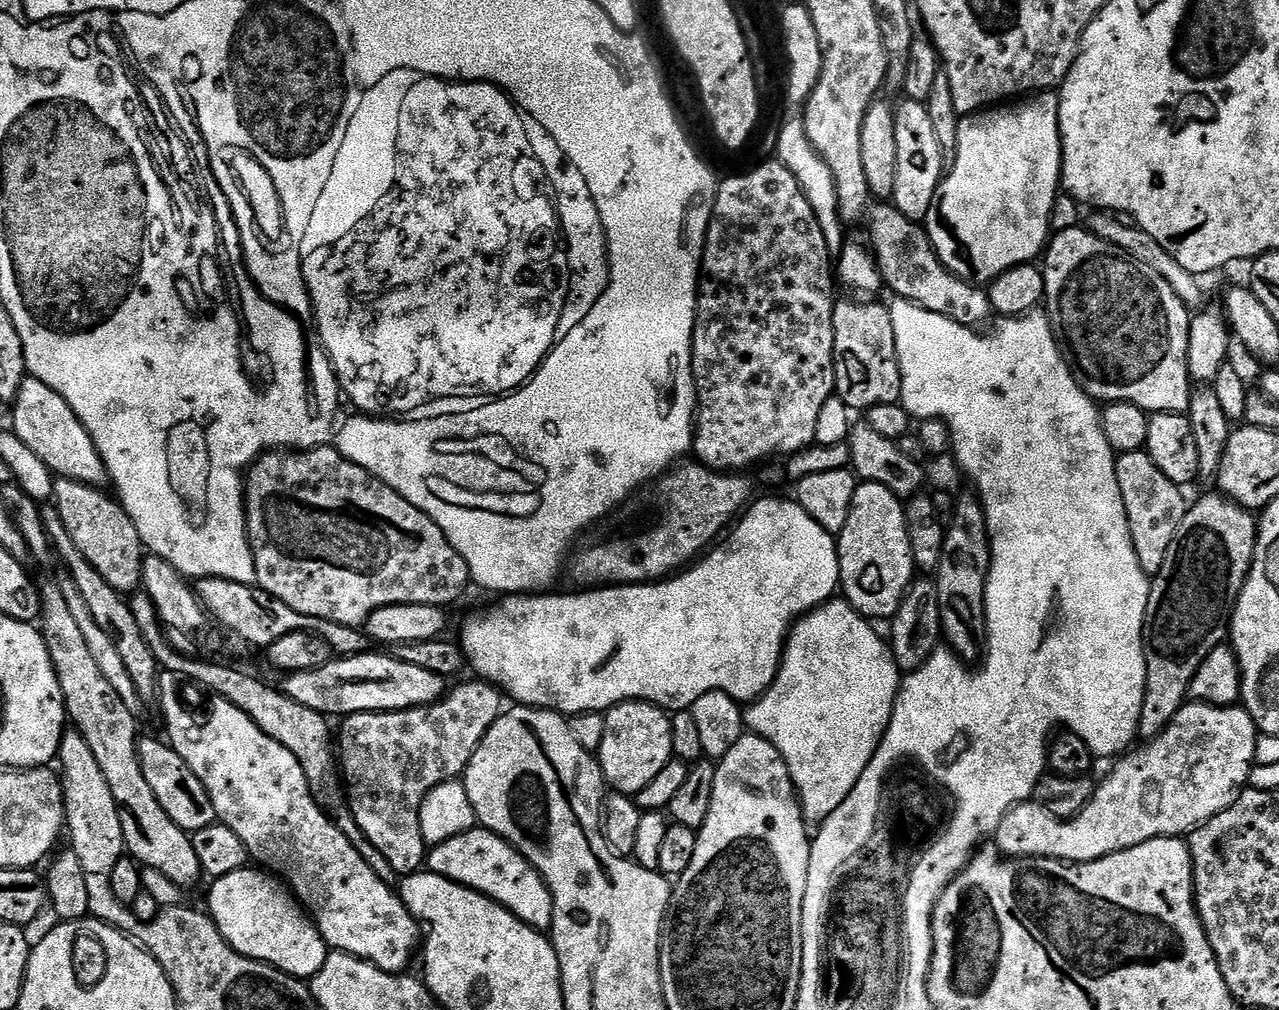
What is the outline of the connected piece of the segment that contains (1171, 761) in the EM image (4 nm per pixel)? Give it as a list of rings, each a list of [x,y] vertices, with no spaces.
[[[1185,702],[1178,710],[1178,714],[1174,714],[1174,718],[1170,724],[1162,730],[1162,734],[1158,734],[1154,739],[1133,747],[1131,751],[1121,755],[1119,759],[1113,763],[1117,764],[1113,766],[1112,773],[1110,773],[1104,781],[1099,781],[1099,783],[1096,784],[1095,794],[1092,795],[1090,802],[1078,815],[1072,816],[1068,820],[1060,820],[1054,814],[1042,810],[1042,806],[1038,806],[1035,802],[1015,804],[998,822],[994,833],[994,846],[1000,851],[1000,855],[1005,858],[1029,860],[1029,858],[1033,856],[1034,858],[1062,860],[1069,864],[1085,864],[1086,862],[1097,860],[1098,858],[1106,858],[1106,854],[1114,854],[1118,850],[1128,850],[1130,846],[1138,846],[1142,842],[1150,842],[1150,838],[1158,838],[1159,836],[1183,837],[1185,834],[1191,833],[1192,829],[1200,827],[1200,825],[1211,818],[1211,816],[1217,816],[1219,812],[1226,810],[1237,793],[1249,783],[1248,775],[1251,774],[1252,768],[1254,769],[1254,765],[1256,764],[1255,744],[1257,737],[1258,729],[1254,718],[1242,706],[1219,708],[1213,704]]]

